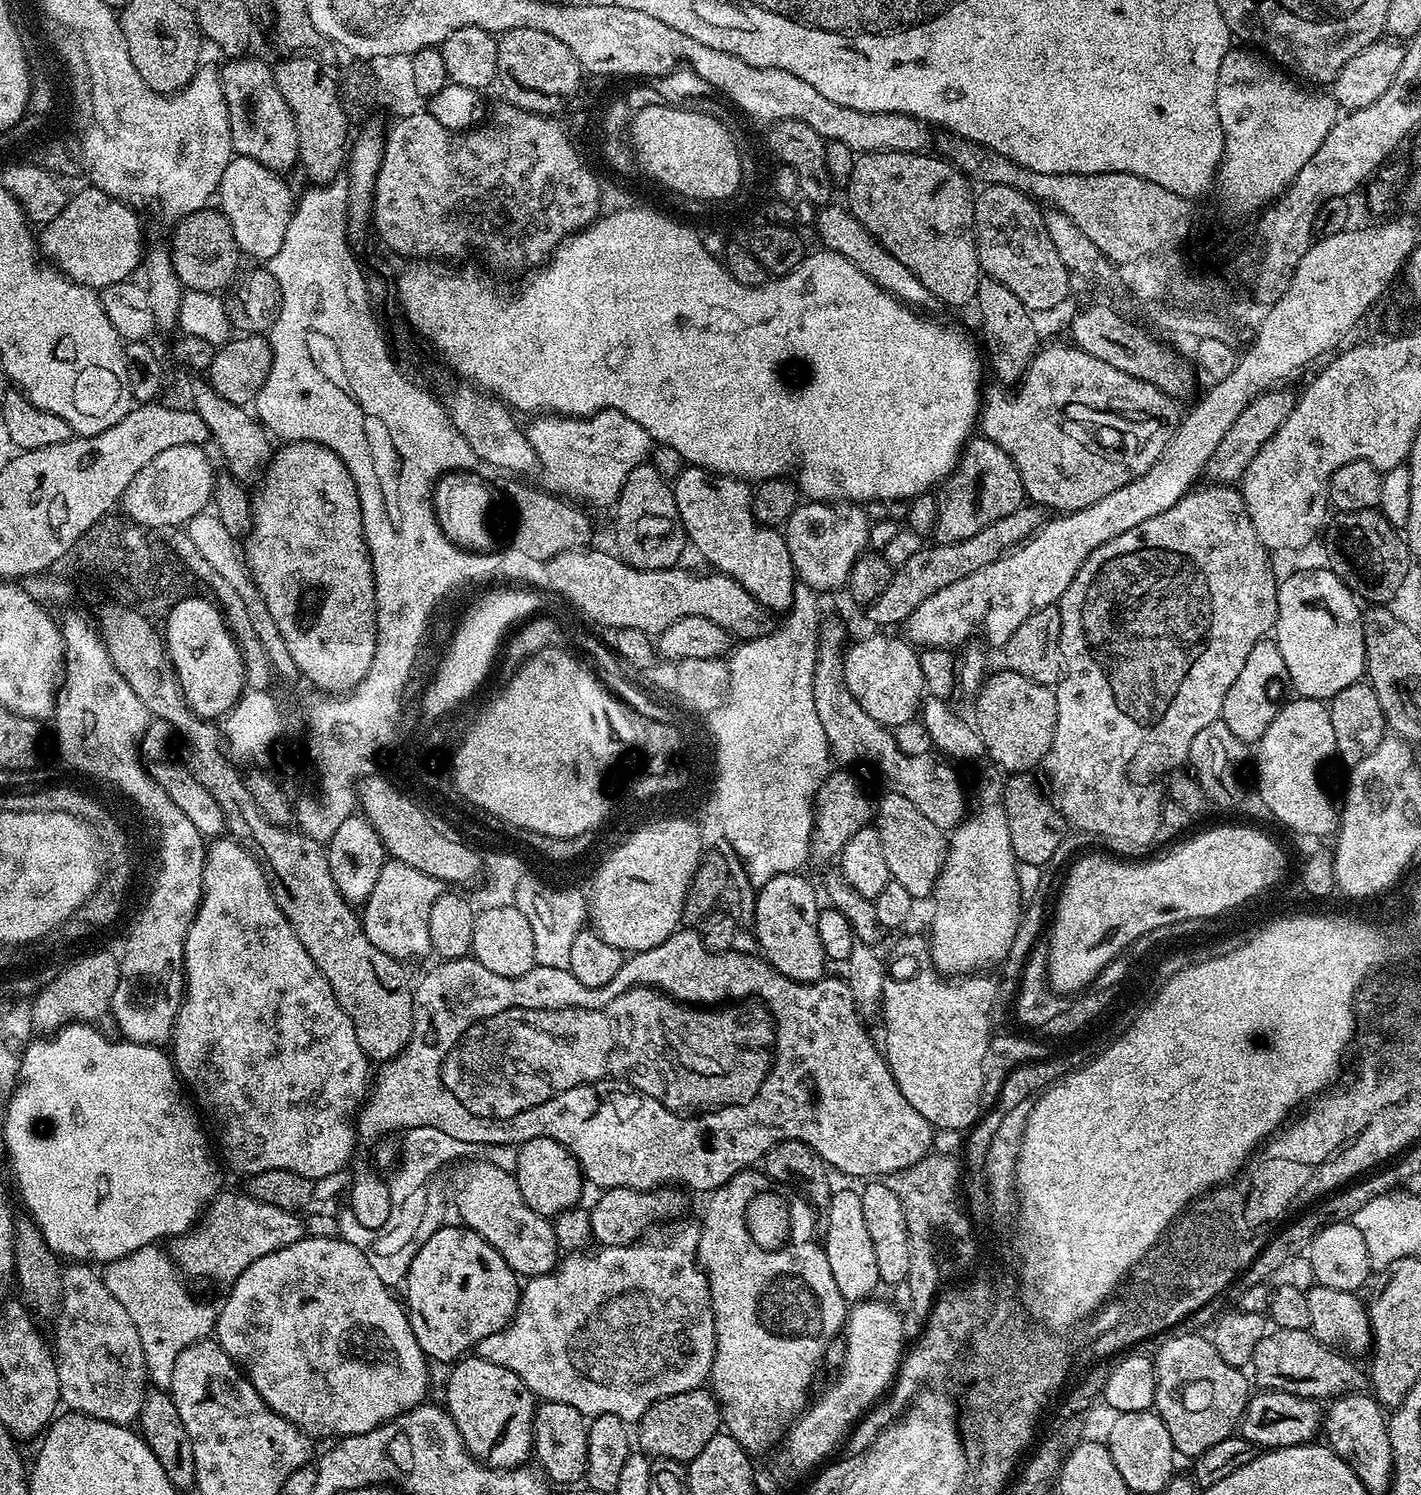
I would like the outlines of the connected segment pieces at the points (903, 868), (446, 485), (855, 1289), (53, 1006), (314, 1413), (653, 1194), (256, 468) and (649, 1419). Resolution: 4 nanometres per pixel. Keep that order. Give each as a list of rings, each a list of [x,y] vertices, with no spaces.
[[[894,790],[888,792],[876,804],[874,827],[881,839],[889,877],[900,882],[914,900],[924,897],[927,899],[933,893],[934,884],[946,858],[948,840],[945,831],[923,817],[914,802],[907,801]]]
[[[479,471],[448,472],[435,481],[432,490],[432,508],[444,537],[465,552],[493,553],[501,547],[504,532],[496,528],[496,496],[492,488],[479,476]]]
[[[855,1187],[833,1191],[832,1199],[826,1205],[828,1225],[824,1228],[822,1243],[826,1262],[830,1262],[830,1271],[834,1274],[834,1282],[838,1282],[838,1290],[845,1301],[859,1302],[869,1299],[875,1288],[881,1287],[878,1274],[878,1258],[874,1258],[874,1246],[870,1242],[870,1234],[866,1230],[866,1217],[862,1214],[862,1198]]]
[[[110,951],[96,952],[93,956],[84,956],[72,965],[61,967],[64,976],[60,976],[47,992],[40,997],[40,1001],[32,1002],[30,1010],[36,1016],[36,1023],[40,1025],[40,1034],[48,1034],[53,1030],[77,1022],[96,1022],[100,1015],[107,1013],[112,1007],[114,990],[120,981],[120,968],[117,957]]]
[[[308,1236],[305,1239],[294,1242],[290,1246],[286,1246],[282,1250],[278,1250],[274,1254],[266,1254],[266,1258],[258,1258],[258,1262],[254,1262],[250,1266],[246,1266],[246,1270],[242,1270],[242,1274],[227,1289],[228,1297],[224,1300],[224,1305],[219,1305],[218,1315],[216,1317],[216,1327],[214,1329],[214,1339],[220,1345],[222,1350],[226,1350],[226,1354],[232,1361],[237,1364],[246,1373],[248,1380],[254,1386],[254,1390],[258,1390],[258,1394],[266,1402],[266,1406],[270,1406],[272,1412],[278,1413],[282,1418],[286,1418],[294,1426],[298,1426],[300,1431],[309,1438],[317,1438],[316,1436],[332,1436],[331,1438],[343,1438],[346,1436],[357,1436],[358,1434],[366,1434],[370,1430],[374,1430],[380,1424],[387,1424],[390,1420],[395,1420],[397,1416],[403,1416],[412,1408],[416,1408],[419,1404],[425,1403],[428,1392],[428,1367],[430,1361],[425,1356],[424,1351],[418,1346],[418,1338],[414,1338],[414,1330],[410,1330],[410,1322],[408,1321],[408,1313],[405,1305],[392,1297],[393,1289],[389,1285],[384,1284],[382,1279],[374,1272],[370,1263],[367,1262],[367,1255],[357,1245],[351,1245],[341,1238],[322,1238],[321,1236]]]
[[[661,1186],[647,1192],[636,1188],[605,1188],[599,1195],[596,1205],[590,1208],[592,1237],[597,1245],[609,1248],[637,1243],[647,1228],[682,1215],[688,1208],[689,1193],[676,1186]]]
[[[196,378],[193,382],[190,404],[209,427],[211,439],[220,447],[220,452],[224,455],[225,462],[228,463],[225,464],[227,471],[231,472],[232,477],[238,482],[252,480],[255,476],[257,479],[268,467],[268,462],[274,455],[274,447],[272,448],[274,440],[268,429],[247,407],[234,402],[226,402],[226,398],[222,398],[222,394],[213,390],[212,385],[204,378]]]
[[[707,1387],[691,1388],[688,1392],[674,1394],[654,1402],[650,1410],[638,1421],[640,1444],[649,1457],[661,1460],[687,1462],[702,1454],[702,1446],[721,1431],[720,1406]]]

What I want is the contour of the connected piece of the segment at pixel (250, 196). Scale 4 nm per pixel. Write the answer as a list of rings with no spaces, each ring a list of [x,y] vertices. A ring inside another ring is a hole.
[[[233,155],[232,161],[222,170],[222,182],[218,189],[219,211],[224,213],[234,230],[234,242],[238,242],[245,257],[253,256],[256,262],[267,262],[282,250],[286,230],[294,211],[294,196],[288,189],[283,175],[271,172],[254,158]]]

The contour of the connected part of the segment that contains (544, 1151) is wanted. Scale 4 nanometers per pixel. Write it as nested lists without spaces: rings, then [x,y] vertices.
[[[539,1136],[519,1145],[515,1152],[514,1175],[522,1197],[532,1210],[547,1218],[554,1218],[559,1212],[575,1208],[581,1203],[580,1195],[583,1194],[584,1188],[586,1189],[586,1181],[580,1171],[580,1164],[566,1146],[554,1142],[554,1138]]]

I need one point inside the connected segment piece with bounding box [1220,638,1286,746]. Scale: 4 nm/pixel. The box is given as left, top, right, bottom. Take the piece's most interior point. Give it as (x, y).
(1248, 709)

